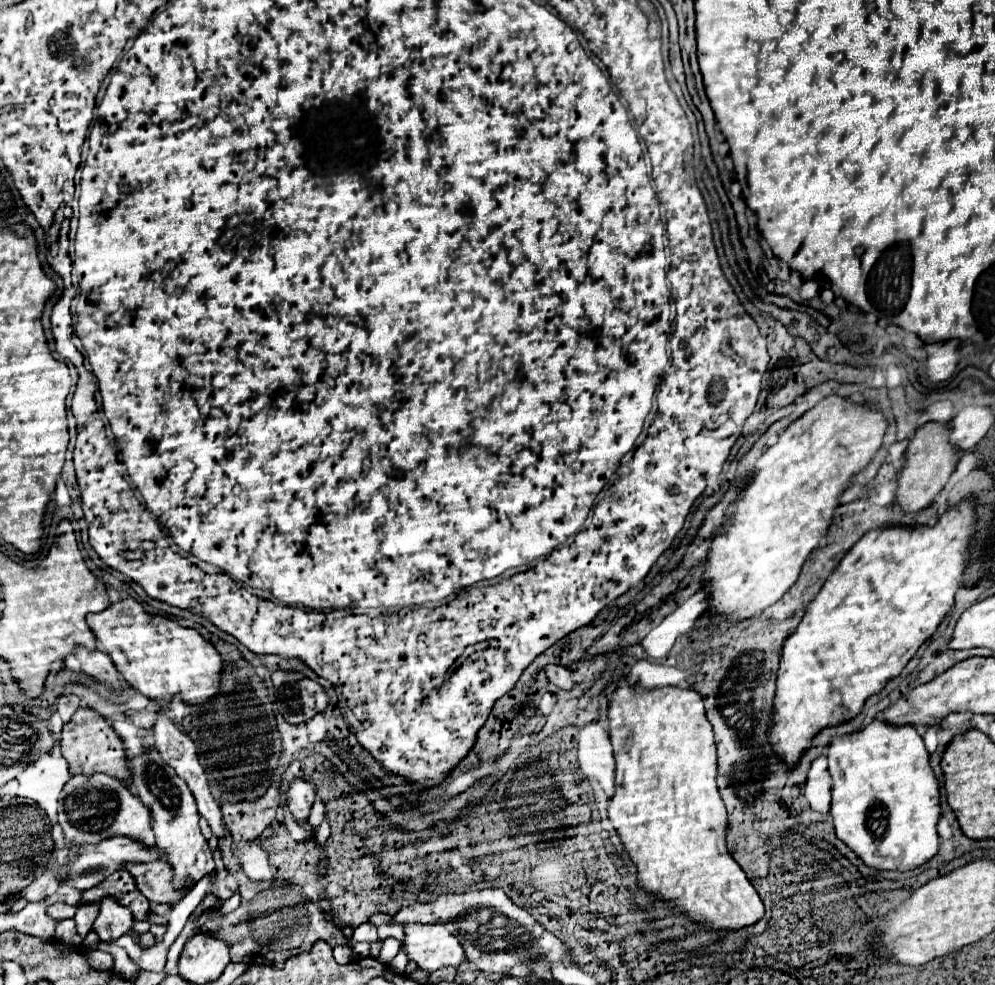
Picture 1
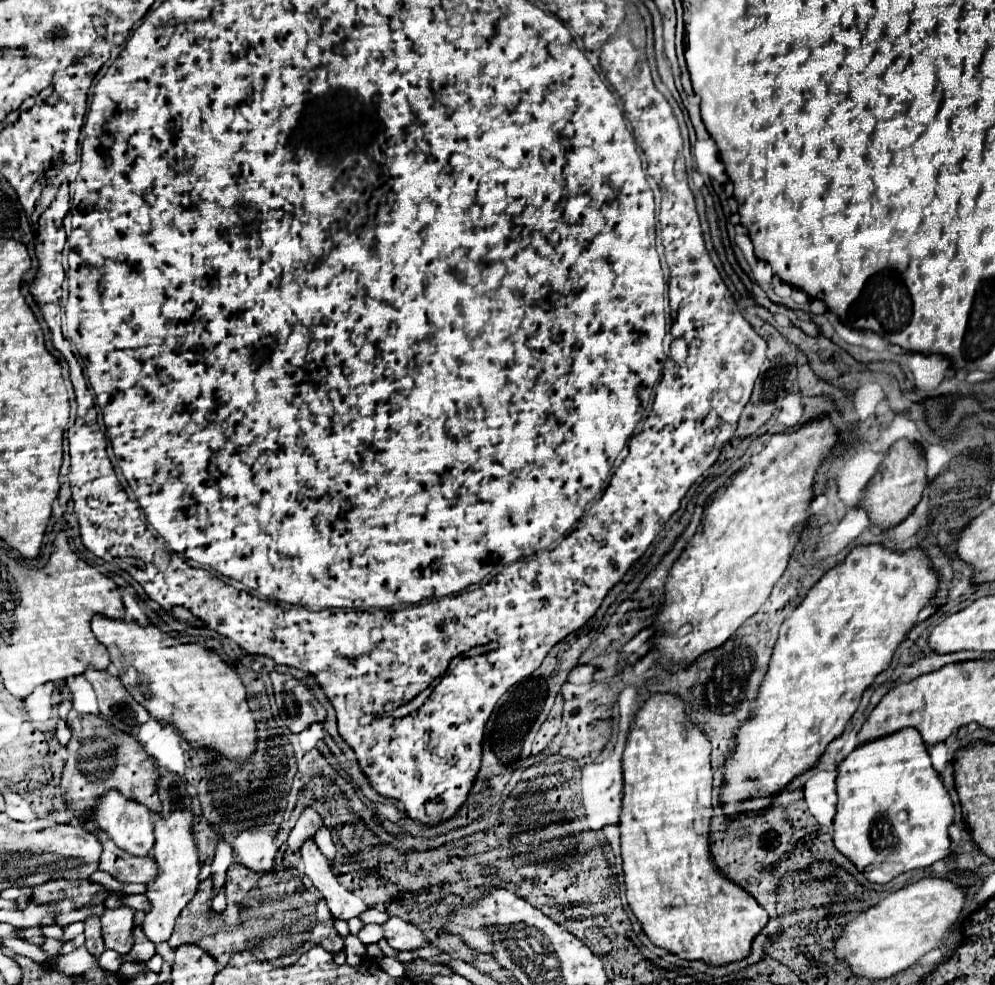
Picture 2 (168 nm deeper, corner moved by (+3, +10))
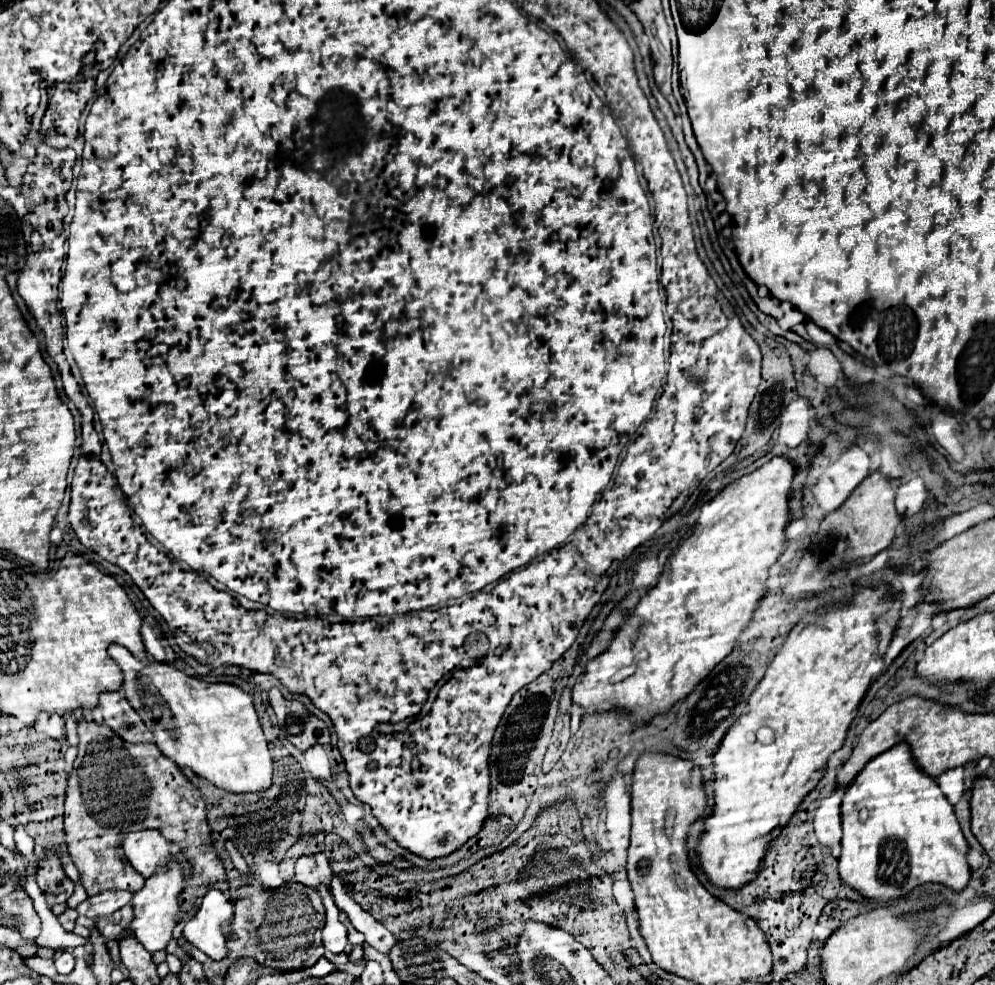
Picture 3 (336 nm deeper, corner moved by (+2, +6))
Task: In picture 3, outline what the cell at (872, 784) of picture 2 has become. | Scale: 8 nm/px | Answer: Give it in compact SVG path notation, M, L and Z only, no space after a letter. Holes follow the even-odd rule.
M905 742L879 754L879 758L873 758L857 774L855 782L847 786L841 804L841 820L843 820L843 840L841 840L839 876L863 898L897 900L907 896L913 888L917 888L917 884L929 882L943 884L955 892L965 890L971 878L971 868L967 864L969 844L953 814L953 806L943 796L937 782L915 766L911 750L909 746L905 746Z

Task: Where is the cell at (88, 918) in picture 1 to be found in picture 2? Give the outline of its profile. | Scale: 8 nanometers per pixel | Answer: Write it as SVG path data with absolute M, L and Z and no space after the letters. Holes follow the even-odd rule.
M90 914L84 920L84 936L86 936L86 948L90 954L100 956L104 952L102 932L100 932L100 918L96 914Z

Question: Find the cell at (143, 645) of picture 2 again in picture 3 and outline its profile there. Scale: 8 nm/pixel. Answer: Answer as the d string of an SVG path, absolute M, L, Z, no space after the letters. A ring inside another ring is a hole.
M117 644L109 646L109 656L123 670L127 700L151 728L157 748L169 760L233 794L265 792L271 788L273 760L247 692L233 684L209 684L191 678L171 664L143 664Z

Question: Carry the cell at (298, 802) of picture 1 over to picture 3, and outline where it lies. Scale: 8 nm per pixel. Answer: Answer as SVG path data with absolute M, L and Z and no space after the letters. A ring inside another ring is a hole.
M323 852L313 854L313 856L301 856L295 864L295 880L303 886L327 886L329 888L329 878L331 878L331 866L325 858Z

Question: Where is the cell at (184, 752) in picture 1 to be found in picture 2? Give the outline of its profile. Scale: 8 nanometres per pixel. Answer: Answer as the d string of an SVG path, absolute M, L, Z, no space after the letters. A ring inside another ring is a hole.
M224 836L218 838L216 842L216 856L212 860L212 880L214 880L214 888L220 890L220 886L224 884L226 880L226 870L228 866L234 862L234 856L232 856L232 848L230 844L226 842Z

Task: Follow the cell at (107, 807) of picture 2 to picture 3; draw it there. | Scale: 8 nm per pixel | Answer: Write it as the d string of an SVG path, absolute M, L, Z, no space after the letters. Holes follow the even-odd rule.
M137 830L127 832L123 850L131 866L143 874L143 878L153 876L153 870L165 866L169 862L171 846L157 830Z

